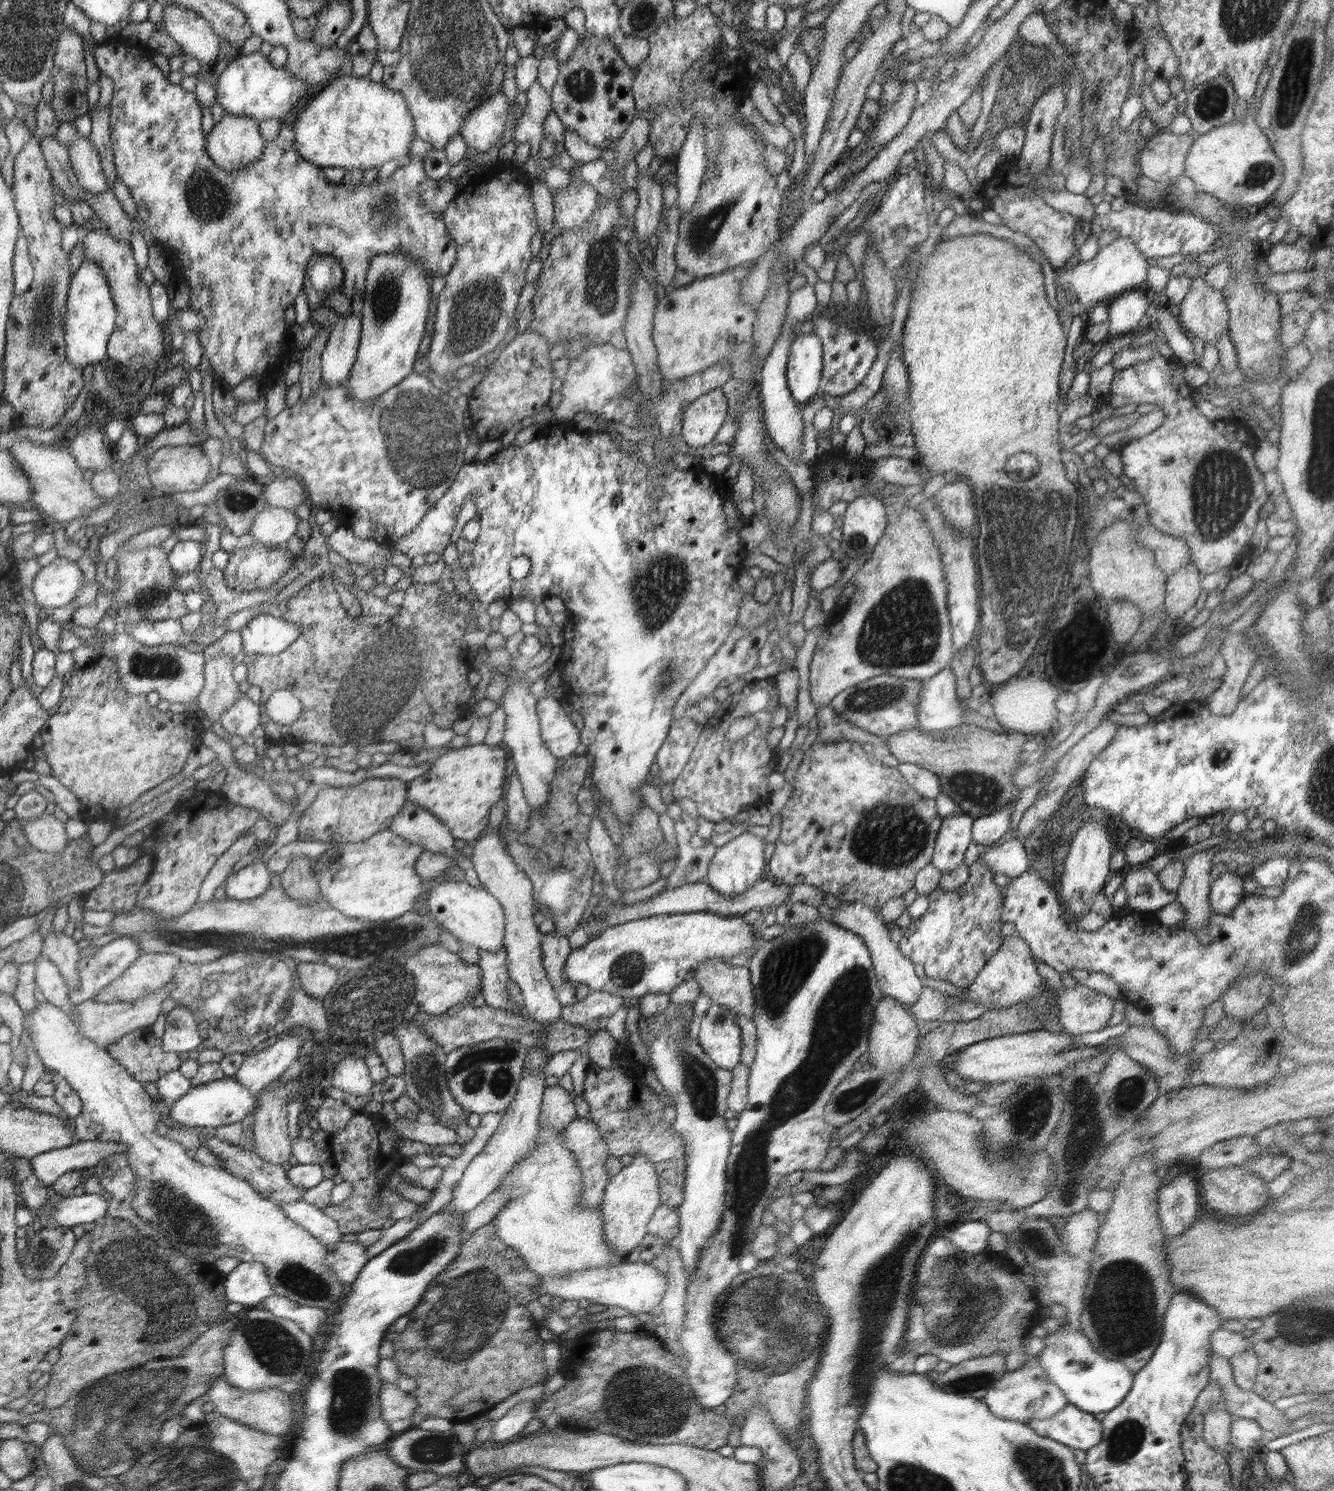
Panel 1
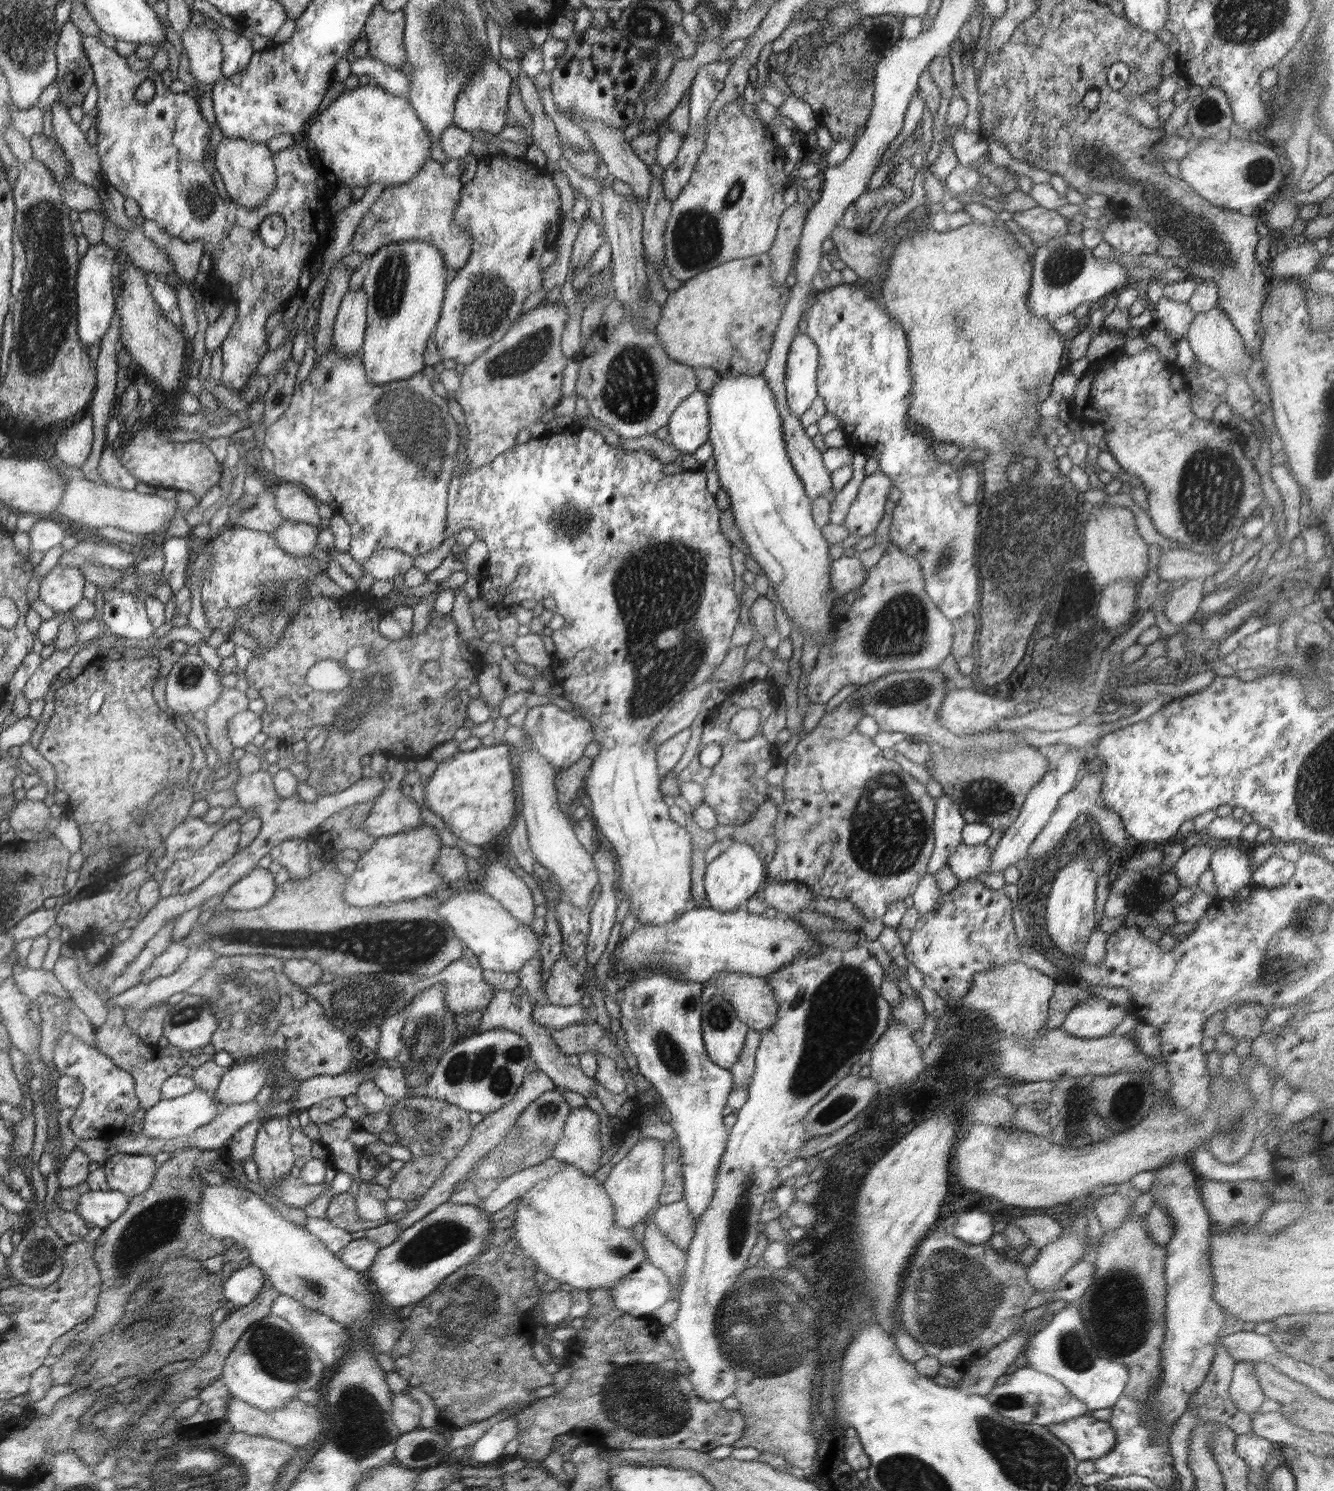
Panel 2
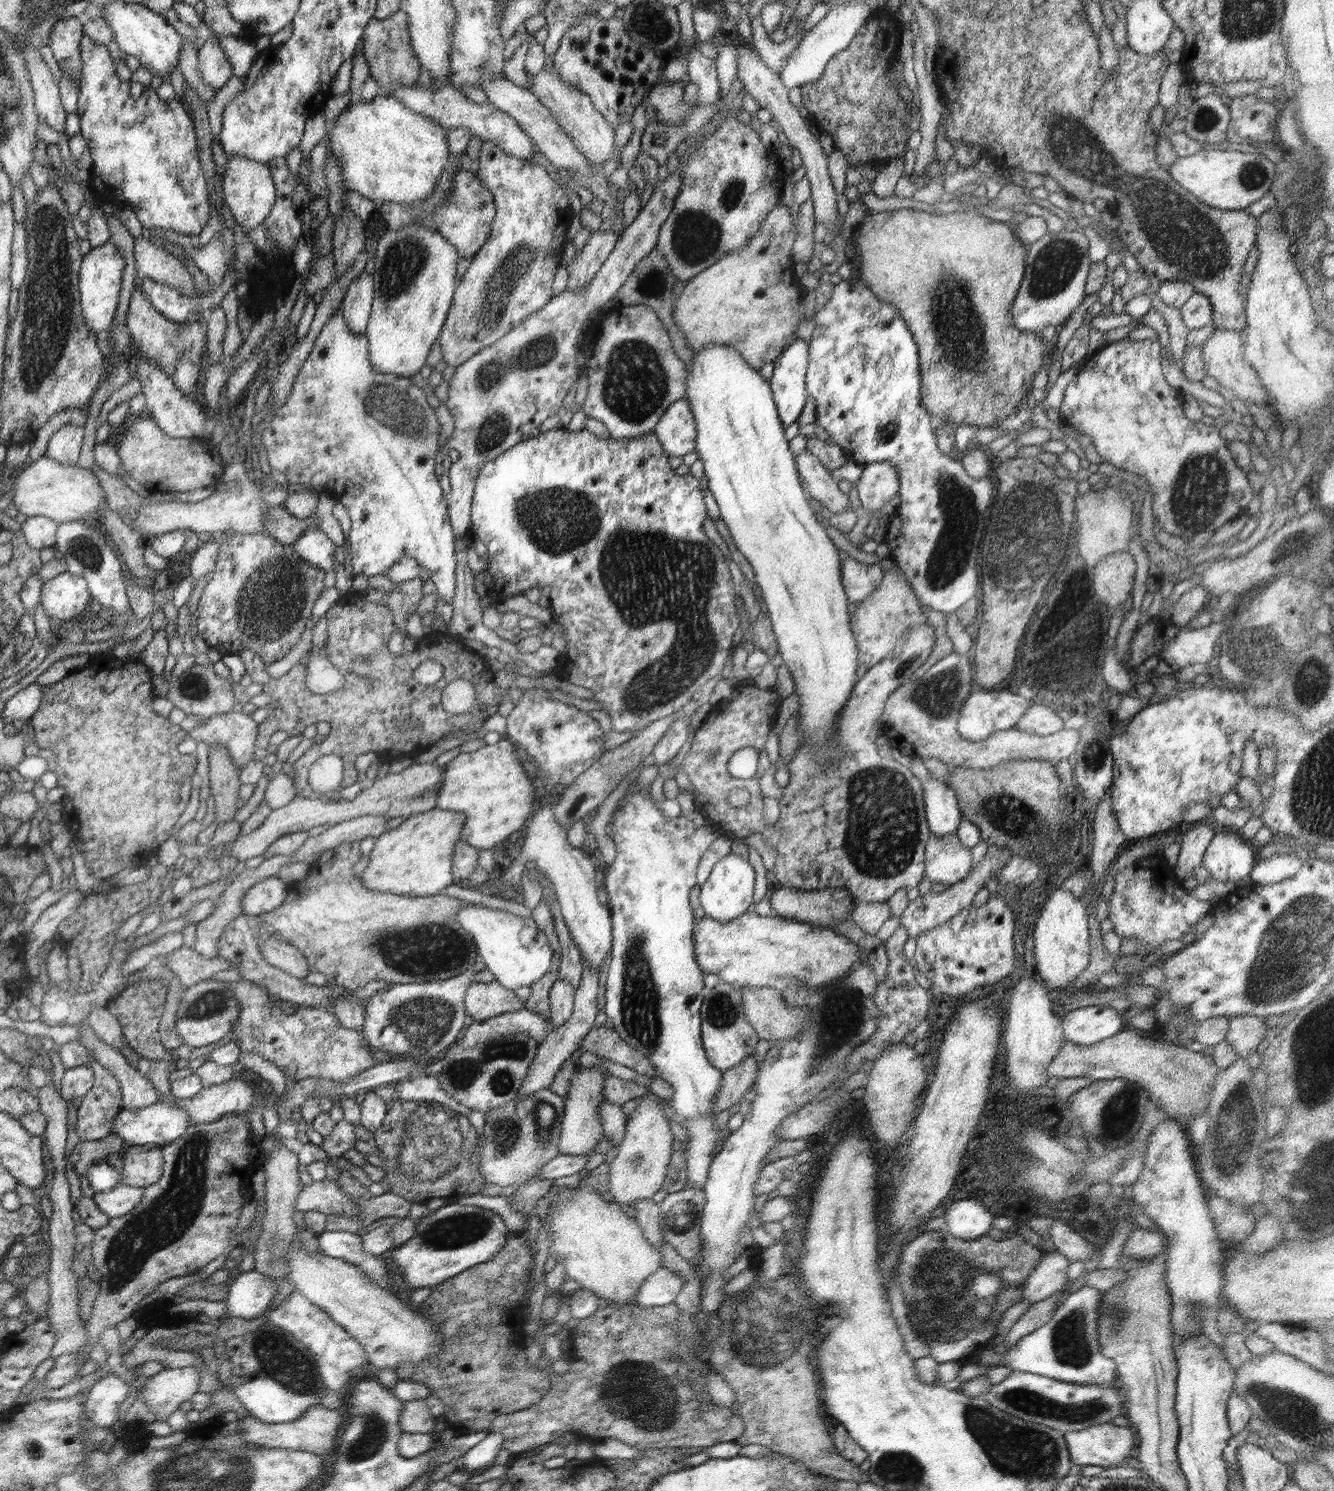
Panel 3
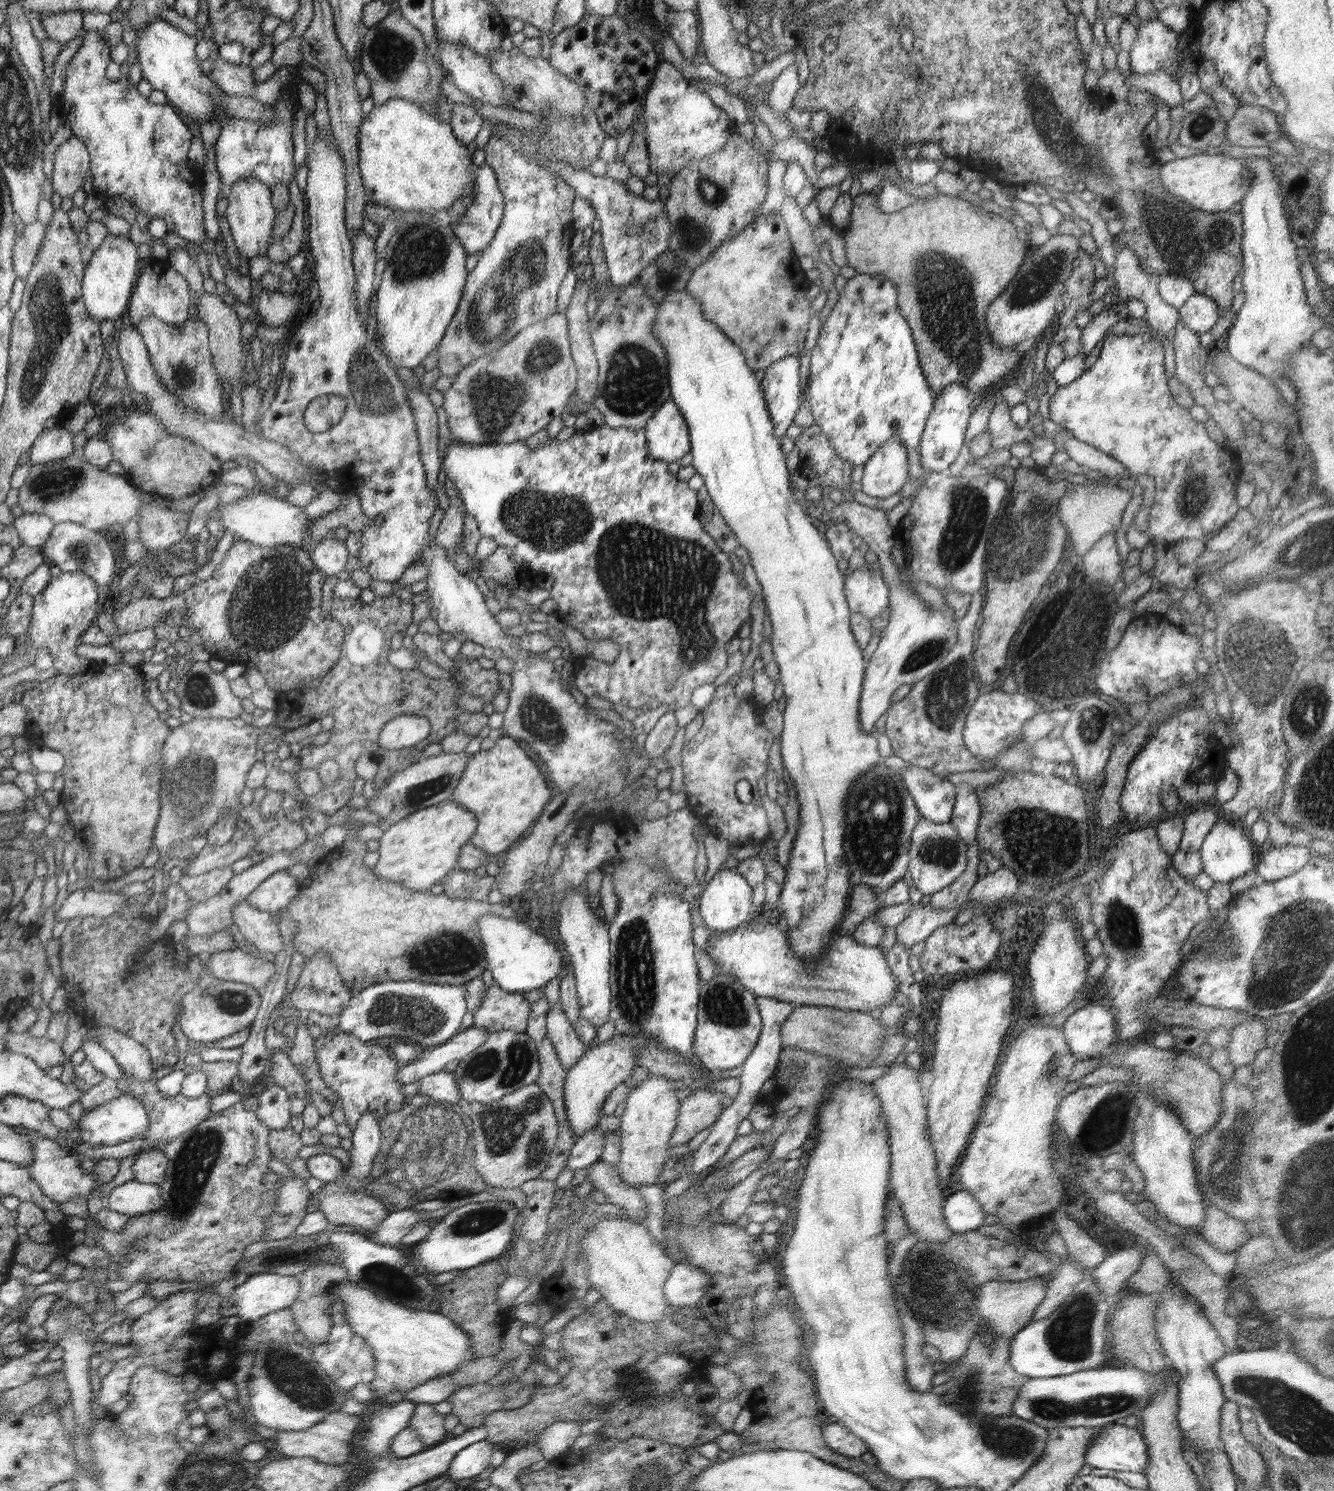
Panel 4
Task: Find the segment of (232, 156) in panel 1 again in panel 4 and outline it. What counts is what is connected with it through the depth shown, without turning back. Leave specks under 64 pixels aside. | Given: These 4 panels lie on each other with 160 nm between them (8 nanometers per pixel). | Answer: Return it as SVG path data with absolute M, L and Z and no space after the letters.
M243 178L225 192L227 192L228 198L225 217L239 254L248 260L254 256L267 256L268 245L274 241L274 216L278 212L275 209L272 190L267 183L260 182L258 178Z

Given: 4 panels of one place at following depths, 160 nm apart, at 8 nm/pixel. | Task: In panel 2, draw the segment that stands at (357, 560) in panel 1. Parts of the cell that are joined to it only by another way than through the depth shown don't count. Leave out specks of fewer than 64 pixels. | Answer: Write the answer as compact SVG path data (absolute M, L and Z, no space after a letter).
M384 548L375 552L360 566L364 572L371 574L376 580L392 581L398 574L405 572L414 566L415 557L408 556L399 550Z

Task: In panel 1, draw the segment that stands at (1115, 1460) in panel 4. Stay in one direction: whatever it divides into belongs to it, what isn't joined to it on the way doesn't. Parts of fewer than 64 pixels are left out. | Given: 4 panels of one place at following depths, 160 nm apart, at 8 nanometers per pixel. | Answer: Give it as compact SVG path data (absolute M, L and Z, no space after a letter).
M1072 1404L1052 1418L1030 1421L1027 1425L1040 1436L1061 1442L1073 1450L1090 1450L1100 1444L1103 1435L1100 1420Z

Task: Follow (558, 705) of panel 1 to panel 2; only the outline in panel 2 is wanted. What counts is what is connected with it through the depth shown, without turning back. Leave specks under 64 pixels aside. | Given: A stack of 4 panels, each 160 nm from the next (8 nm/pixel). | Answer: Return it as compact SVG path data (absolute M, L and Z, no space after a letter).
M551 702L530 707L522 727L525 734L531 738L533 748L553 766L556 773L578 762L584 756L584 750L593 741L594 736L593 726L589 720Z

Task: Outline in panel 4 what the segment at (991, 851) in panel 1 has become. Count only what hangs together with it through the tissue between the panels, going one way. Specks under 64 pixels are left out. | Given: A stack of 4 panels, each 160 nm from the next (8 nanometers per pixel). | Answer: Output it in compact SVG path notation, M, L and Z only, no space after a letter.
M918 815L918 824L914 828L914 834L910 837L908 846L908 872L916 884L916 888L925 896L940 892L952 884L966 869L967 851L969 844L963 841L958 835L956 826L950 822L944 824L934 824L926 820L924 816Z

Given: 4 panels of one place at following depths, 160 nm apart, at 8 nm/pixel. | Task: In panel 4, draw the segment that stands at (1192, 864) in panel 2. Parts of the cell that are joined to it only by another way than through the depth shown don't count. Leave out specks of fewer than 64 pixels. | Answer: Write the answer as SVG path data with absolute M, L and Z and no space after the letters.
M1196 810L1183 820L1183 836L1179 848L1184 852L1199 852L1204 838L1212 832L1220 816L1214 810Z

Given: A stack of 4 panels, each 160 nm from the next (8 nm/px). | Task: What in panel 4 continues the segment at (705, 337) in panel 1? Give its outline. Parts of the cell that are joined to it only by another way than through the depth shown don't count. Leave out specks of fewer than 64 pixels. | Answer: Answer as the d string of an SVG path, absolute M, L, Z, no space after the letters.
M771 212L756 216L744 230L734 233L720 243L713 253L700 266L692 271L684 289L690 293L700 307L708 322L719 326L720 331L740 348L750 370L765 371L781 358L789 355L800 356L812 317L812 303L808 290L812 286L799 265L792 250L791 231L785 220Z

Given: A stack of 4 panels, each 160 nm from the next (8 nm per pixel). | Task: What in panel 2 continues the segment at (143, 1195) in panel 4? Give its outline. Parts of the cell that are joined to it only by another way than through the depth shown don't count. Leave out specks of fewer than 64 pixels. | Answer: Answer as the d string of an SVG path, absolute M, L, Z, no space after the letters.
M87 1191L80 1195L77 1210L88 1223L105 1229L125 1213L131 1198L120 1191Z

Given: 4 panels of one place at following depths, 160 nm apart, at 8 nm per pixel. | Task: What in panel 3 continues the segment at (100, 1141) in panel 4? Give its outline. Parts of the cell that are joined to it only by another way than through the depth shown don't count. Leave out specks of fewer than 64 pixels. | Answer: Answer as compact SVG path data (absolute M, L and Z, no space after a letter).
M163 1099L152 1106L141 1109L122 1109L114 1120L113 1133L117 1134L126 1144L143 1145L147 1147L161 1147L164 1144L175 1141L190 1128L191 1119L187 1116L187 1110L178 1107L169 1099Z

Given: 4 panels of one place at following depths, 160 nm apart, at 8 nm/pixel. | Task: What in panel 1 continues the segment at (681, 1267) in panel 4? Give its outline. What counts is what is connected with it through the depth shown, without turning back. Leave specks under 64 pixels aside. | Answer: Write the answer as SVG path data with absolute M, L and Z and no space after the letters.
M639 1259L638 1262L626 1260L618 1266L608 1268L588 1268L574 1272L568 1277L544 1277L541 1278L536 1292L539 1296L560 1297L563 1300L576 1300L576 1302L587 1299L590 1304L616 1306L627 1310L630 1314L640 1314L640 1312L648 1313L660 1305L667 1288L667 1278L664 1278L664 1274L658 1274L656 1267Z

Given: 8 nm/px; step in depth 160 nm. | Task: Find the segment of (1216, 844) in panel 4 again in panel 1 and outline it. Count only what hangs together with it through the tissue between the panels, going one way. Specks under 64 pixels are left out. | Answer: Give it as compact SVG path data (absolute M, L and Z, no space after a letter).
M1226 870L1218 877L1209 890L1209 901L1214 913L1230 914L1245 895L1242 887L1245 874L1243 871Z

